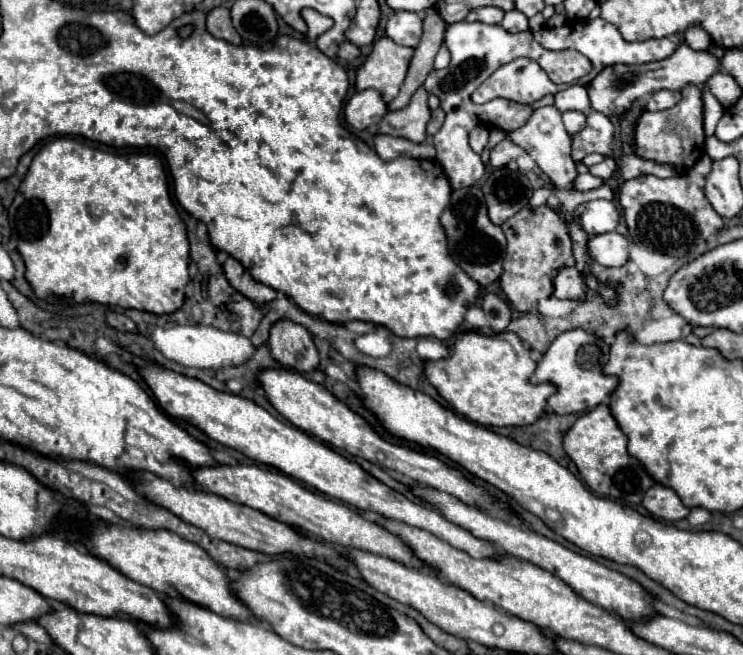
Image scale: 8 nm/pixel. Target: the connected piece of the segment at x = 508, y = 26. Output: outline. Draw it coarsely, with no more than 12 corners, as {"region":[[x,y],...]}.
{"region":[[518,10],[504,14],[500,26],[508,32],[528,30],[528,18]]}

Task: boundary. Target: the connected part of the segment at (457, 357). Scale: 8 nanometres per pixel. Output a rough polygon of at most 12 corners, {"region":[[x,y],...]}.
{"region":[[512,332],[460,334],[426,380],[482,426],[540,418],[552,384]]}

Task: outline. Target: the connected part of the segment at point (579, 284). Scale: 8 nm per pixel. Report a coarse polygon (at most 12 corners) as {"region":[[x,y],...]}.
{"region":[[564,266],[552,280],[554,298],[576,300],[584,282],[574,266]]}

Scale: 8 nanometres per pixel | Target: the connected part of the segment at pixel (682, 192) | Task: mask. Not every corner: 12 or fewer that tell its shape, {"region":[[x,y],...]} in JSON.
{"region":[[710,156],[674,178],[620,184],[634,244],[686,260],[722,218],[704,196]]}

